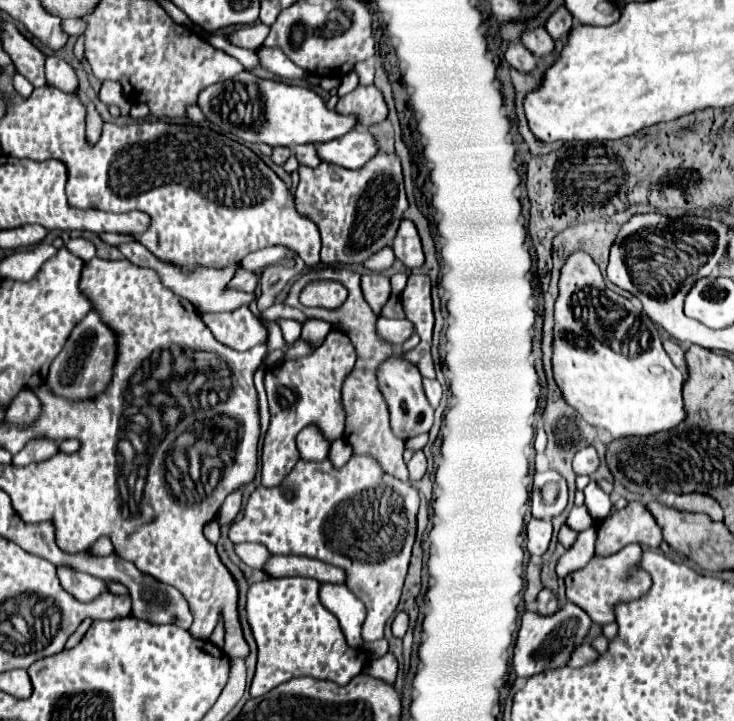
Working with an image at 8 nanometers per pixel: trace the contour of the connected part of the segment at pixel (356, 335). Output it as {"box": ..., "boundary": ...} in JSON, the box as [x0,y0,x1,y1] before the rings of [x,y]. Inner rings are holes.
{"box":[285,268,409,482],"boundary":[[[325,268],[325,270],[311,270],[307,276],[303,276],[299,282],[293,284],[285,304],[289,306],[295,306],[295,308],[301,308],[301,312],[305,312],[309,318],[315,318],[315,320],[325,320],[329,322],[331,326],[333,324],[341,324],[341,332],[345,332],[355,350],[357,350],[357,362],[355,362],[355,368],[349,372],[349,376],[345,378],[343,382],[343,392],[341,392],[341,404],[345,408],[345,432],[343,432],[343,440],[349,442],[349,446],[353,448],[353,454],[365,454],[365,456],[373,456],[381,468],[407,482],[409,480],[409,474],[407,474],[407,466],[405,466],[405,460],[403,460],[403,440],[393,436],[391,428],[389,428],[389,410],[387,410],[387,404],[385,404],[385,398],[381,396],[381,390],[379,390],[379,384],[377,384],[377,368],[379,364],[383,364],[391,354],[393,354],[393,346],[389,346],[381,336],[377,336],[377,330],[375,330],[375,324],[377,324],[377,318],[373,314],[373,310],[369,308],[369,304],[365,302],[363,294],[361,294],[361,286],[359,286],[359,280],[361,276],[357,272],[351,272],[351,270],[333,270],[333,268]],[[313,280],[335,280],[335,282],[341,282],[347,290],[349,290],[349,296],[345,300],[345,304],[337,310],[325,310],[325,308],[305,308],[301,302],[299,302],[299,294],[301,294],[301,288],[305,286],[305,282],[313,282]]]}

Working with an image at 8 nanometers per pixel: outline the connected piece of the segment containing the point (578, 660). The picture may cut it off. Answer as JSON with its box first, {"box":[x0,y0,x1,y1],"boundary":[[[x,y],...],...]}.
{"box":[567,644,599,668],"boundary":[[[581,644],[581,648],[575,648],[573,650],[573,656],[569,658],[569,664],[567,666],[571,666],[571,668],[579,668],[579,666],[583,666],[583,664],[587,664],[587,662],[591,662],[591,660],[595,660],[599,654],[591,648],[591,644]]]}

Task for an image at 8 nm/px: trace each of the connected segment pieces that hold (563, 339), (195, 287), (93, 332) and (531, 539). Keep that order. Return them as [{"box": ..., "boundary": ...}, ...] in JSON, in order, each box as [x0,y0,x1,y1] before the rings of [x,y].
[{"box":[551,250,685,438],"boundary":[[[581,250],[573,252],[561,268],[559,296],[555,300],[551,364],[555,384],[559,386],[563,400],[573,406],[585,422],[607,430],[613,438],[657,434],[677,426],[685,418],[681,402],[681,388],[685,378],[683,372],[675,368],[675,364],[665,354],[657,326],[627,298],[609,290],[599,266],[587,252]]]},{"box":[119,242,255,312],"boundary":[[[125,242],[125,244],[121,244],[119,250],[127,260],[131,260],[133,263],[143,262],[143,265],[150,265],[150,268],[157,271],[165,287],[171,289],[174,294],[193,302],[193,306],[199,312],[231,312],[231,310],[235,310],[235,308],[239,308],[243,304],[251,304],[253,298],[255,298],[253,294],[247,294],[247,292],[237,290],[237,288],[231,286],[231,280],[233,280],[239,266],[229,266],[229,268],[221,268],[221,270],[199,268],[199,270],[185,276],[180,268],[155,258],[147,248],[138,242]]]},{"box":[47,310,117,400],"boundary":[[[91,310],[85,316],[85,320],[81,320],[73,328],[69,340],[65,342],[65,348],[53,360],[53,364],[49,368],[47,382],[61,396],[75,398],[75,400],[91,398],[91,396],[95,396],[95,394],[99,394],[107,388],[107,384],[111,380],[111,370],[113,370],[115,356],[117,356],[117,338],[115,338],[115,334],[101,322],[99,314]]]},{"box":[527,518,551,554],"boundary":[[[531,518],[527,524],[527,550],[535,554],[543,554],[551,540],[551,520]]]}]

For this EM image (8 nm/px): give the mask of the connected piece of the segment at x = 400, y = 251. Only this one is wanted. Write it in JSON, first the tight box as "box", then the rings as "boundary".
{"box":[393,220,423,268],"boundary":[[[403,220],[399,226],[399,232],[393,242],[395,256],[407,266],[407,268],[419,268],[423,266],[423,250],[421,250],[421,238],[417,234],[417,228],[411,220]]]}

